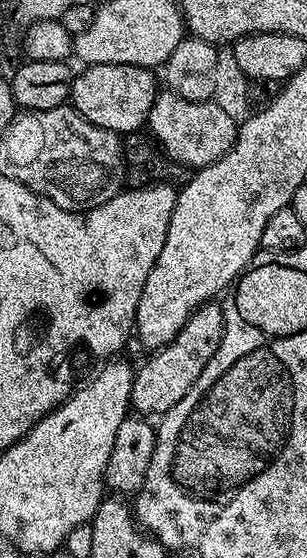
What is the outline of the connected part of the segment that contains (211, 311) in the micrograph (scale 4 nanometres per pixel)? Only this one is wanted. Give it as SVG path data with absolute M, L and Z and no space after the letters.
M218 302L202 303L185 321L181 333L173 337L164 347L152 350L151 355L135 371L135 380L131 390L131 407L143 417L162 417L189 389L193 381L201 377L201 369L209 365L209 357L217 353L223 336L223 308Z

